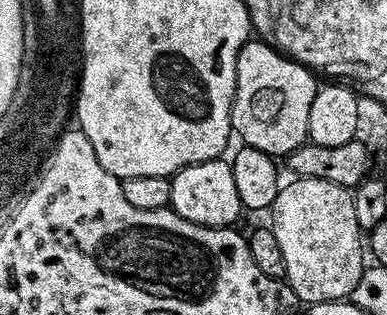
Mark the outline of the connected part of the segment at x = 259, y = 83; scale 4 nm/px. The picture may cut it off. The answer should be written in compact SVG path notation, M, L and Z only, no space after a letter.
M250 40L237 57L237 87L233 97L233 134L241 137L244 145L259 148L274 156L287 156L309 142L309 121L311 120L311 100L315 100L319 82L314 71L308 66L280 54L267 43Z

